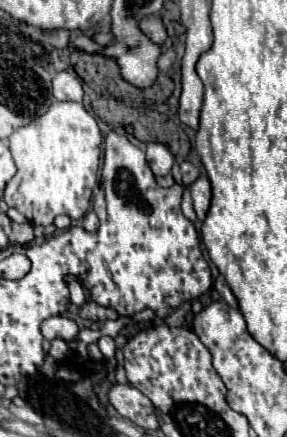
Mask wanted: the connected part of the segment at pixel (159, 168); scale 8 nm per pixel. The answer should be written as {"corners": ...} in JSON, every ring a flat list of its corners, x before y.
{"corners":[[147,143,147,163,153,175,167,175,175,163,175,157,163,143]]}

